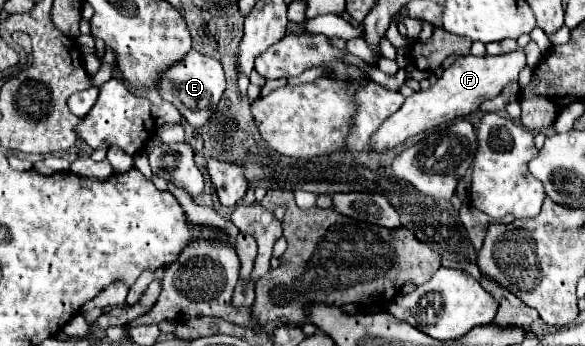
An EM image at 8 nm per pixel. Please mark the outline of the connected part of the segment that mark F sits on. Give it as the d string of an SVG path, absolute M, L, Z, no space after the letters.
M517 49L513 53L505 53L505 55L497 55L497 57L475 57L475 55L467 55L457 59L453 65L449 65L443 75L425 91L417 91L411 97L407 97L407 101L403 103L403 107L393 113L379 129L377 135L373 135L373 143L371 147L375 151L387 151L393 149L395 145L403 143L407 137L427 131L439 123L451 121L455 117L465 117L469 113L473 113L475 109L479 109L479 105L487 99L497 97L505 85L515 83L519 79L521 69L525 67L525 51Z

